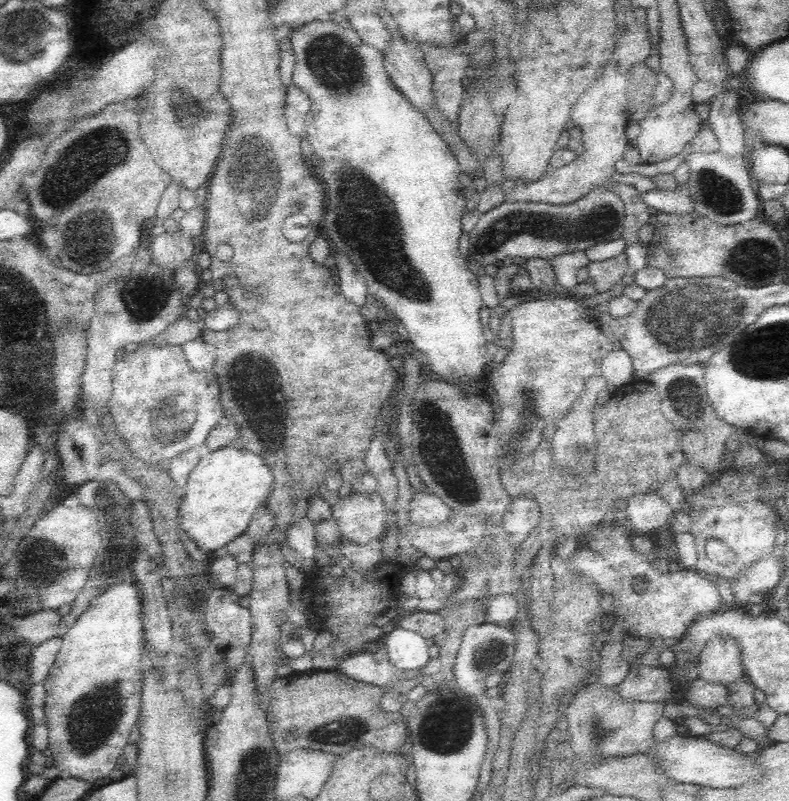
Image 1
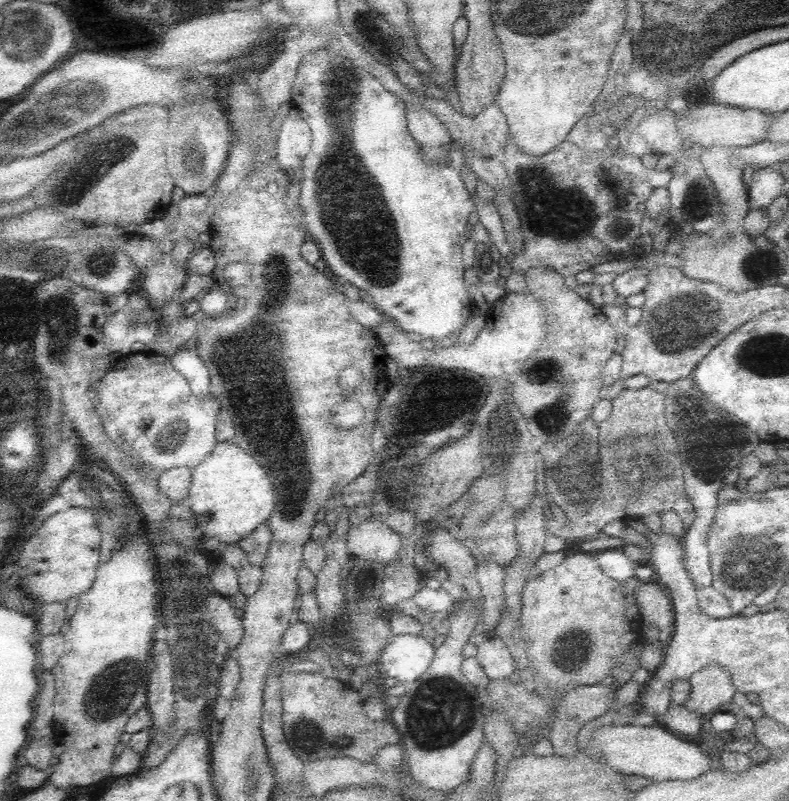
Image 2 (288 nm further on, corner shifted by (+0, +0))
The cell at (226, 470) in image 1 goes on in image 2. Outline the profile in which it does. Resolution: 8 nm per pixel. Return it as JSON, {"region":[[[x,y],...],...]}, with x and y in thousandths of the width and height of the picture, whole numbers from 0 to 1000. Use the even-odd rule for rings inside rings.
{"region":[[[279,552],[269,567],[264,567],[259,572],[256,579],[251,579],[246,584],[243,592],[243,607],[238,614],[238,632],[243,637],[243,649],[246,649],[246,659],[253,669],[264,669],[264,672],[274,672],[281,679],[302,679],[307,672],[317,669],[327,657],[337,654],[342,642],[350,634],[350,617],[347,617],[347,602],[337,594],[335,584],[307,559],[302,559],[299,554],[289,554],[289,552]]]}

